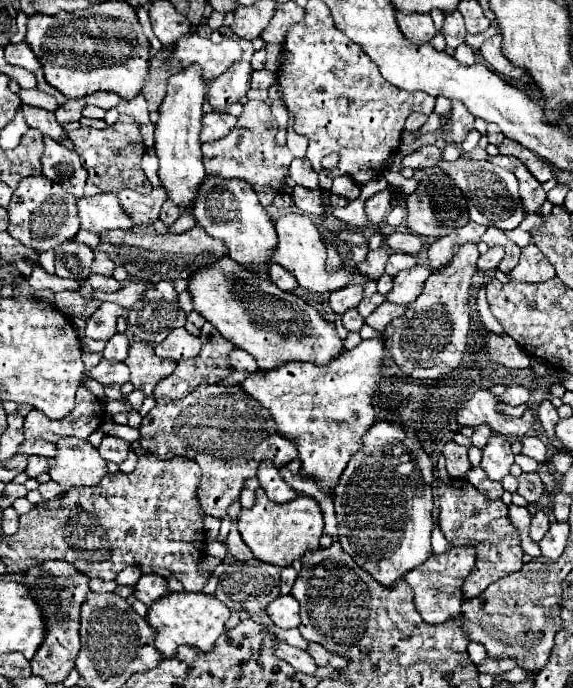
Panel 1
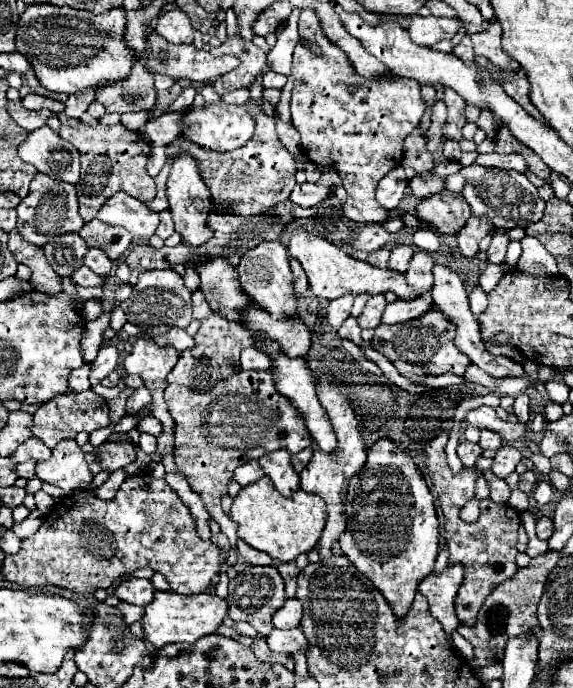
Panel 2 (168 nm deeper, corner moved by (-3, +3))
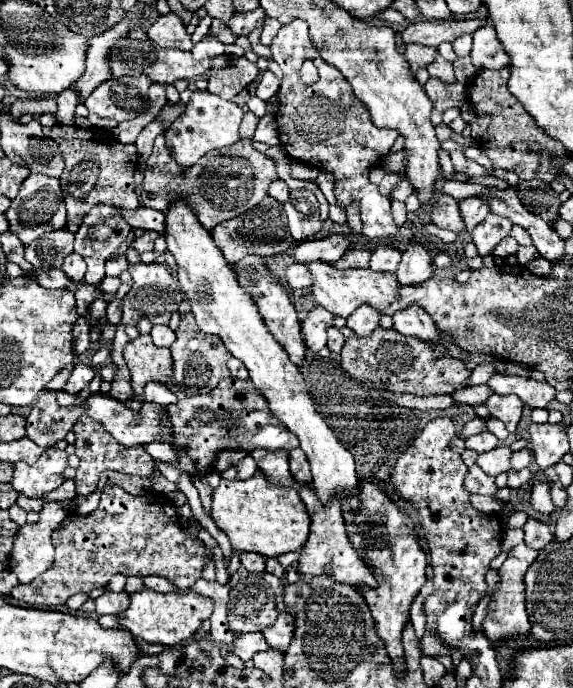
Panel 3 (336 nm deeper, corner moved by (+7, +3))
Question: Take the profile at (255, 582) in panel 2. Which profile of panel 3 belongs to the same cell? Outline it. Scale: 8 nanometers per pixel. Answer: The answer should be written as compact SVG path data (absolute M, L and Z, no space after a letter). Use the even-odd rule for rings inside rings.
M249 574L229 592L229 628L239 632L263 632L277 620L275 594L261 574Z

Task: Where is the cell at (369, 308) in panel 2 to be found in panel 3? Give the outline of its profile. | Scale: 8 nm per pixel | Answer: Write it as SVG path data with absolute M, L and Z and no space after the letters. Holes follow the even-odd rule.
M361 306L361 310L353 312L347 318L347 328L351 328L357 336L369 336L379 326L379 314L371 306Z

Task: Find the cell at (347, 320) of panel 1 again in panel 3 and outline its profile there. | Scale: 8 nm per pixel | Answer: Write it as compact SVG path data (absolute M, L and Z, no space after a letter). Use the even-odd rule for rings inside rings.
M327 328L327 348L333 352L333 354L339 354L341 348L343 348L343 342L345 342L345 336L337 330L337 328Z

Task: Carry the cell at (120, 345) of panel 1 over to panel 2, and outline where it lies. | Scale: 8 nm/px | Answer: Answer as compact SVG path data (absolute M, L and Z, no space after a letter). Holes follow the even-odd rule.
M115 344L103 346L95 358L95 362L91 362L93 370L91 370L91 386L97 386L107 374L111 374L119 364L119 348Z

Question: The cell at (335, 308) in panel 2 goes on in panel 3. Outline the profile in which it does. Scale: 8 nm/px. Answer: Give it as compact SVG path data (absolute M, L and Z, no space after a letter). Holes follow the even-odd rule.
M315 306L303 318L301 332L305 336L305 346L311 352L319 352L321 348L325 348L325 344L327 344L325 330L331 326L331 320L333 320L333 314L329 314L323 306Z

